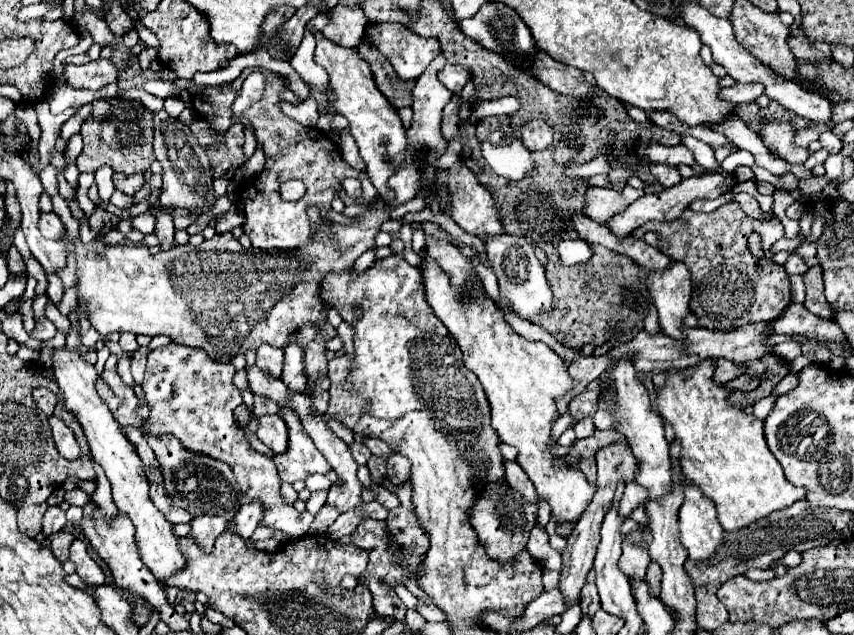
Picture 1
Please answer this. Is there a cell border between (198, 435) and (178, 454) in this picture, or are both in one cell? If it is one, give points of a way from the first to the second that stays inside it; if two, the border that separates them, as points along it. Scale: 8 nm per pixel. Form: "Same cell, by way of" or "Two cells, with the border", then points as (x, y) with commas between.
Two cells, with the border (160, 434), (174, 434), (174, 437), (177, 437), (182, 442), (182, 445), (185, 445), (188, 449), (197, 450), (198, 453), (209, 455), (214, 459)

